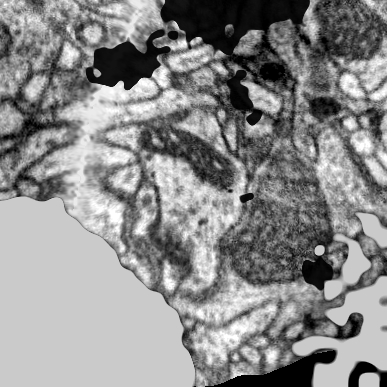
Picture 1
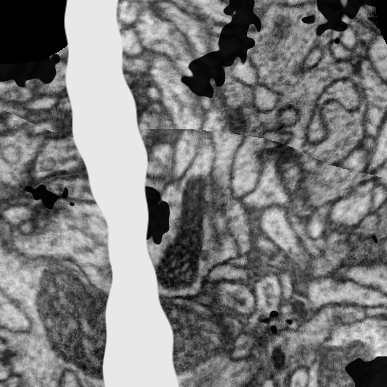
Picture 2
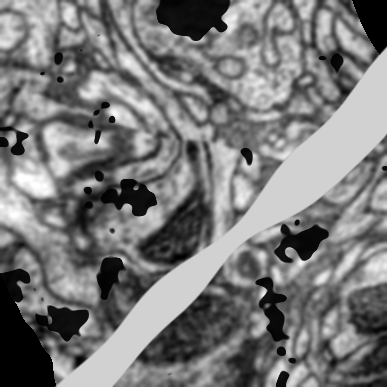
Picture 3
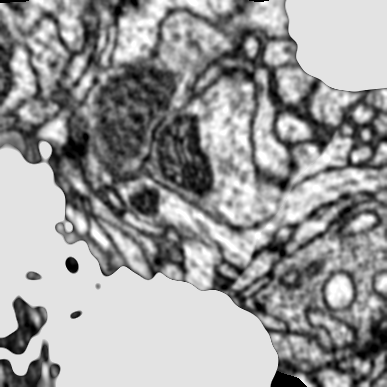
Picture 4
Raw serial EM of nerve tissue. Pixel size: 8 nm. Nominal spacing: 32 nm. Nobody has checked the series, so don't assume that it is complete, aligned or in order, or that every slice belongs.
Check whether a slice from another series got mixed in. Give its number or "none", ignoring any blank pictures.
none

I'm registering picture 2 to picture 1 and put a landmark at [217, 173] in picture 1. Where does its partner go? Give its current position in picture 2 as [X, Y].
[177, 266]

